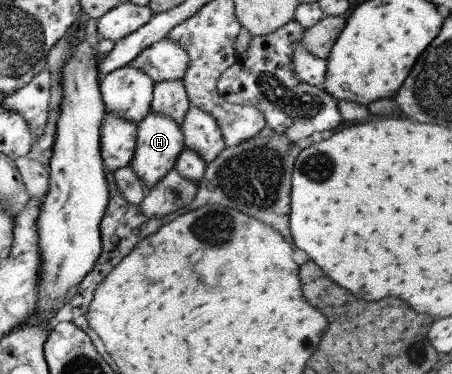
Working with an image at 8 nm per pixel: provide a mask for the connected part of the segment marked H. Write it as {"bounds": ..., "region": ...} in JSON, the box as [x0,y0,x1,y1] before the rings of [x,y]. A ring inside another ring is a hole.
{"bounds":[130,112,184,197],"region":[[[152,112],[138,124],[138,149],[135,150],[130,166],[143,181],[145,197],[153,186],[174,169],[176,160],[184,149],[182,126],[174,117]]]}

